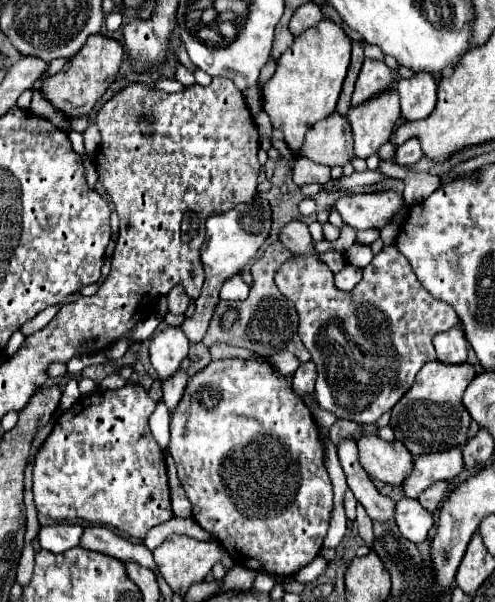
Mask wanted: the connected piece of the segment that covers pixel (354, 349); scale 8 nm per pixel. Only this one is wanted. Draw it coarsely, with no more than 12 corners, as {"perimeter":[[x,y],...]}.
{"perimeter":[[308,224],[276,286],[336,418],[376,424],[458,326],[394,244],[334,286]]}

